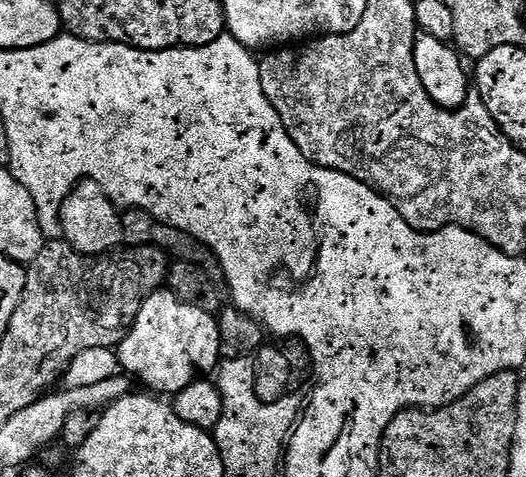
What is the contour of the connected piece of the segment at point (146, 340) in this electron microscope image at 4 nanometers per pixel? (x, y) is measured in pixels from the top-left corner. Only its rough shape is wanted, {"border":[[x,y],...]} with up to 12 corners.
{"border":[[164,288],[120,367],[177,396],[218,364],[216,315]]}

